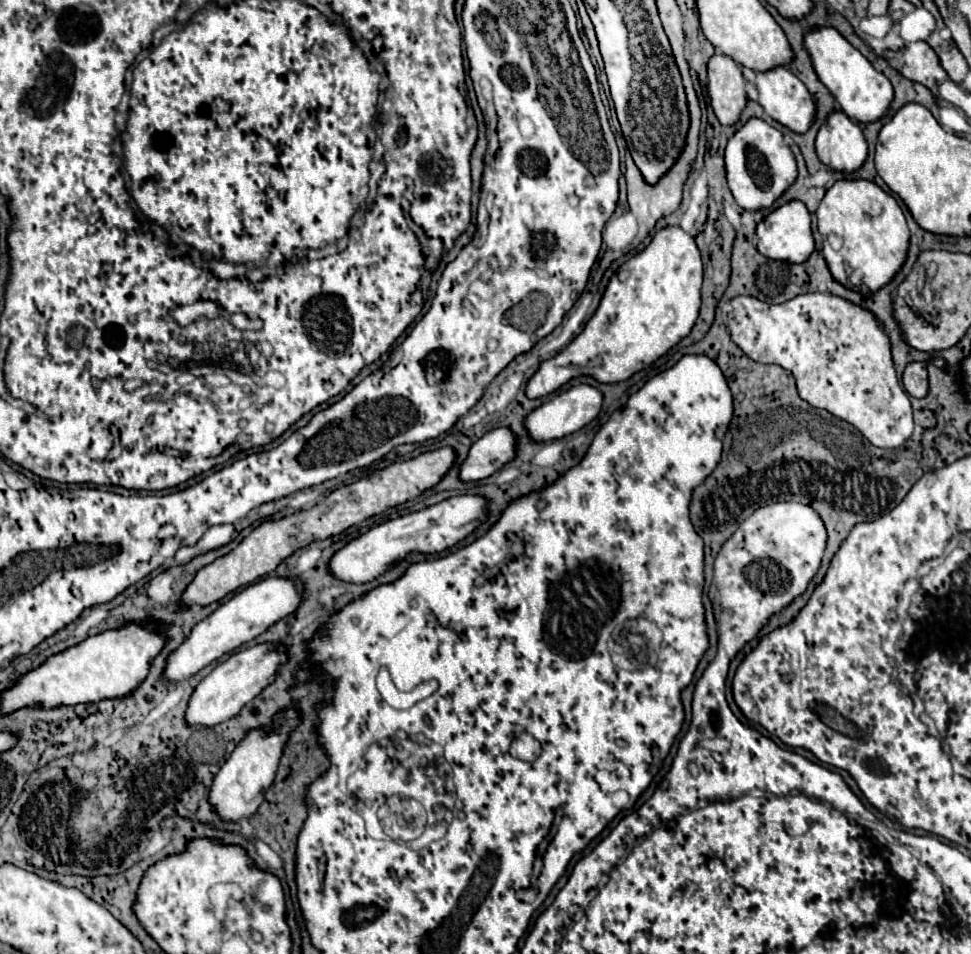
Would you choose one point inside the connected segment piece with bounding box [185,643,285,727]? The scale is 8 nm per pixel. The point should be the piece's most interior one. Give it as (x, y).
(221, 695)

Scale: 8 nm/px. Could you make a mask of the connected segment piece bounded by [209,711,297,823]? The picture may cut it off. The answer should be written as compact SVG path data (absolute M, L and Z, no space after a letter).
M287 711L283 715L277 715L275 723L277 723L279 731L271 733L271 735L263 735L257 729L249 731L247 737L243 739L243 743L239 743L239 747L231 753L231 757L223 763L223 767L215 775L215 781L209 791L209 803L211 803L211 809L223 821L239 823L239 821L255 815L265 797L267 787L273 783L277 765L279 765L279 757L281 757L281 749L287 741L291 727L295 727L295 723L297 723L297 715L295 715L295 711Z

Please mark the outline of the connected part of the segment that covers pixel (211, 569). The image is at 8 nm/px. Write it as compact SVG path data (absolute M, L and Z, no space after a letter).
M441 447L435 451L421 453L413 459L393 463L381 471L371 473L369 477L363 477L351 485L343 485L335 489L331 495L327 495L325 501L317 503L313 509L293 513L289 517L277 519L277 521L265 521L257 529L251 531L249 537L245 537L231 553L215 559L207 567L203 567L195 579L189 583L189 587L183 591L179 599L179 607L187 609L193 605L207 607L211 603L221 601L225 595L241 589L243 585L251 585L257 579L273 573L277 565L295 553L301 547L307 547L315 539L327 539L331 535L339 535L347 527L361 523L387 507L395 507L399 503L405 503L409 499L419 497L423 491L433 487L441 481L441 477L447 473L447 469L455 461L455 451L451 447Z

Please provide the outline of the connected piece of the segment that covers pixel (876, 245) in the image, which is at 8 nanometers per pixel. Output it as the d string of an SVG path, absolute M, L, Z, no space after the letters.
M841 179L827 189L819 209L817 225L825 245L825 259L839 283L855 291L877 291L903 265L909 229L905 215L893 195L867 179Z

